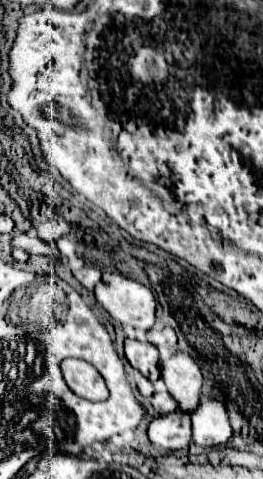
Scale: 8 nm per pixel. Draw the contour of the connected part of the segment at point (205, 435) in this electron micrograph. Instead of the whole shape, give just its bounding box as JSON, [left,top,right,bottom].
[192,399,232,447]

